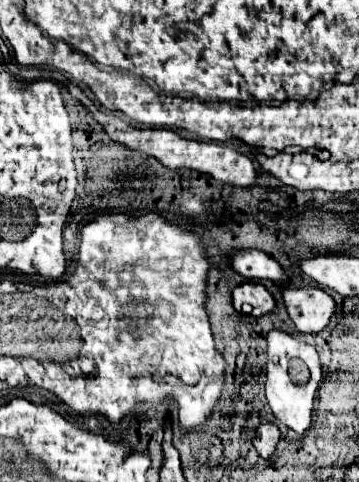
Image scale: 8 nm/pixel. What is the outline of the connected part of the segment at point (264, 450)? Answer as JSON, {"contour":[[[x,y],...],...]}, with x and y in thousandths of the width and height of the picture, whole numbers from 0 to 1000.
{"contour":[[[733,876],[733,880],[716,884],[705,925],[716,929],[721,946],[749,950],[760,942],[760,934],[766,934],[772,917],[777,917],[777,888],[760,876]]]}

